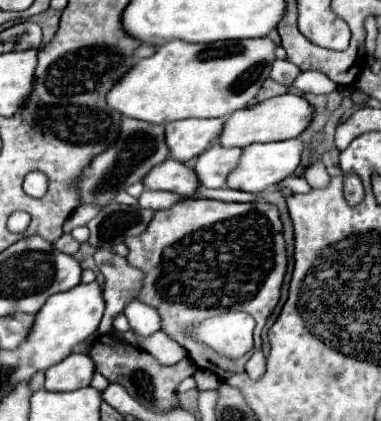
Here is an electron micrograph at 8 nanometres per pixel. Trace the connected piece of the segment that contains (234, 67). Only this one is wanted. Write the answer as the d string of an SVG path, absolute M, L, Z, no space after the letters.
M268 37L262 39L242 39L242 41L218 41L218 43L186 43L186 41L170 41L156 49L156 53L148 59L140 59L130 67L118 83L108 91L106 103L122 113L124 117L132 117L146 123L166 125L178 119L212 119L212 117L228 117L230 113L248 107L248 103L256 97L260 85L270 75L270 65L276 59L274 43Z

